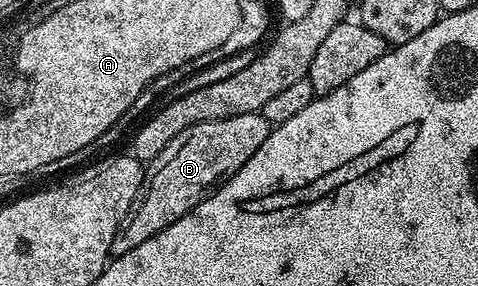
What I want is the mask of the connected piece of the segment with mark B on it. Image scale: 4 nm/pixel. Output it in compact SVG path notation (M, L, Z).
M252 112L199 122L195 126L187 126L183 134L175 134L163 151L148 161L140 193L115 230L115 238L111 242L112 255L122 256L127 254L127 250L135 250L139 242L147 242L147 238L159 234L159 230L167 230L171 222L179 222L179 218L195 210L199 202L231 179L243 162L247 162L263 142L267 142L270 131L267 118L263 118L260 112Z

